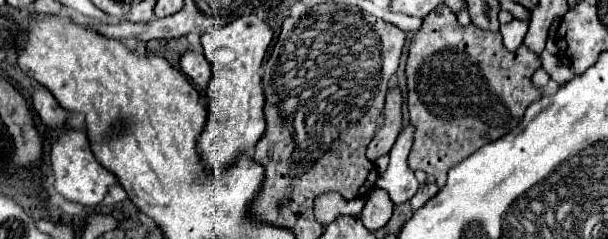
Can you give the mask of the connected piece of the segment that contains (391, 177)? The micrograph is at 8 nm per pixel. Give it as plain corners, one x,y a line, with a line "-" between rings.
409,123
398,135
397,140
389,156
389,168
385,172
379,172
379,178
375,182
375,188
381,188
389,194
393,204
403,204
419,188
419,182
415,178
413,170
408,167
408,154
413,144
414,127

